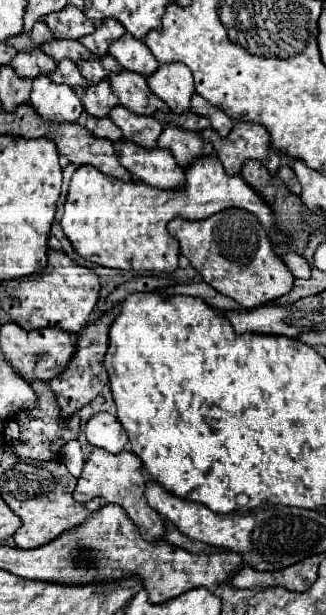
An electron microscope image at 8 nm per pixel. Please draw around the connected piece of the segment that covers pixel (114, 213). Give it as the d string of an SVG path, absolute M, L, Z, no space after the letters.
M200 156L184 172L186 182L182 188L162 190L140 180L120 182L108 174L100 174L94 166L78 166L70 180L60 226L74 250L92 264L156 272L172 272L178 268L180 248L176 238L166 230L174 216L198 220L236 206L252 212L262 220L266 230L272 230L272 210L260 202L260 194L246 186L240 174L226 174L216 156Z

